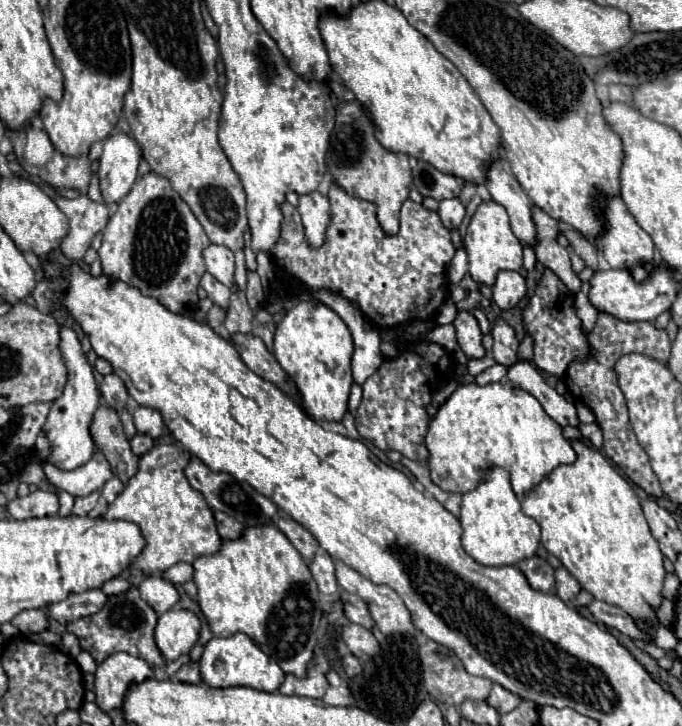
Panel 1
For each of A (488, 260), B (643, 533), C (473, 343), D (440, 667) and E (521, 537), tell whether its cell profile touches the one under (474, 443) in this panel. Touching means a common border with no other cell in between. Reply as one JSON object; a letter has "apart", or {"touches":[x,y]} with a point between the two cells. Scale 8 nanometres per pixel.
{"A":"apart","B":{"touches":[553,468]},"C":"apart","D":"apart","E":{"touches":[502,468]}}

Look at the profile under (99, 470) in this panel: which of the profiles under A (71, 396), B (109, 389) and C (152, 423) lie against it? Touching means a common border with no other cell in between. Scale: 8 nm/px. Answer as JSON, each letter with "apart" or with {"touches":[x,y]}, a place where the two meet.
{"A":{"touches":[73,468]},"B":"apart","C":"apart"}

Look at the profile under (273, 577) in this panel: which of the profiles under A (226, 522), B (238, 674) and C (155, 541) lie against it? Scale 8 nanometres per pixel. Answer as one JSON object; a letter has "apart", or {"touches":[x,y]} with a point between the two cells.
{"A":{"touches":[234,537]},"B":{"touches":[256,646]},"C":{"touches":[208,554]}}

